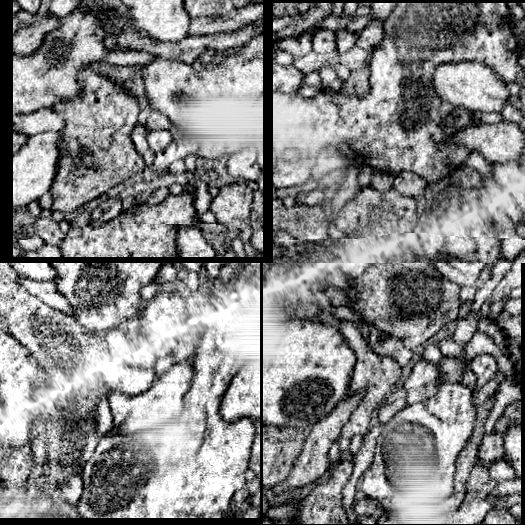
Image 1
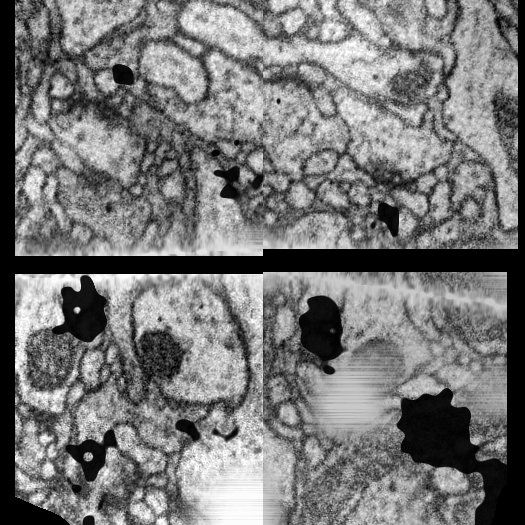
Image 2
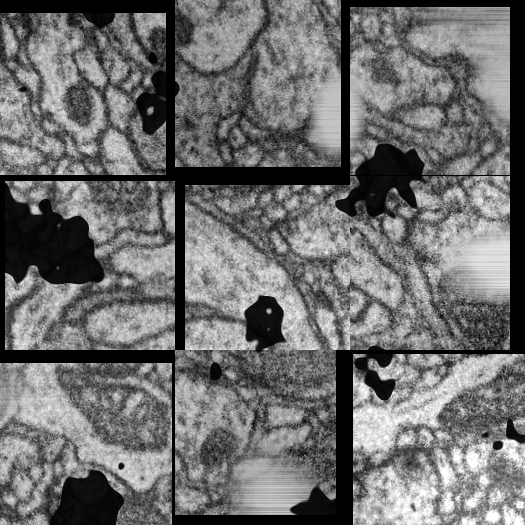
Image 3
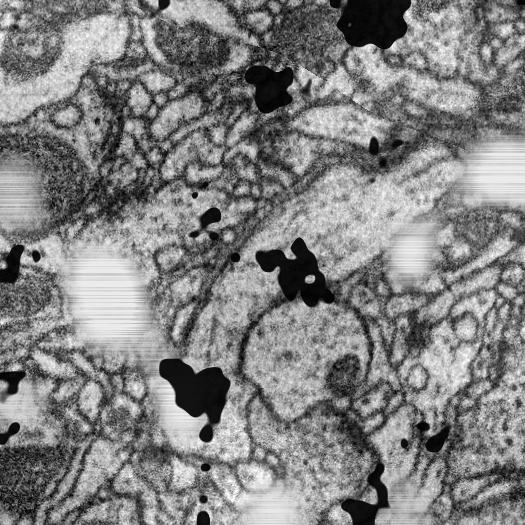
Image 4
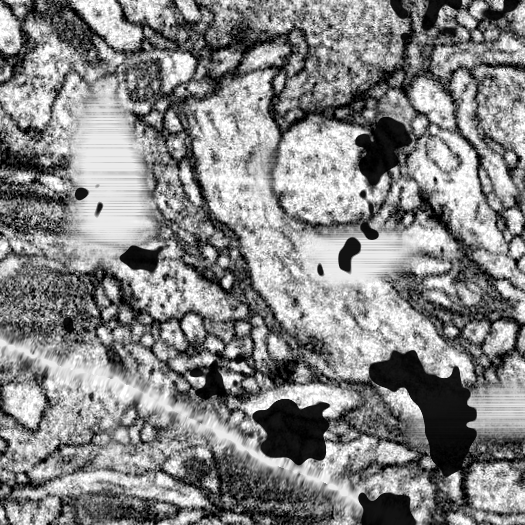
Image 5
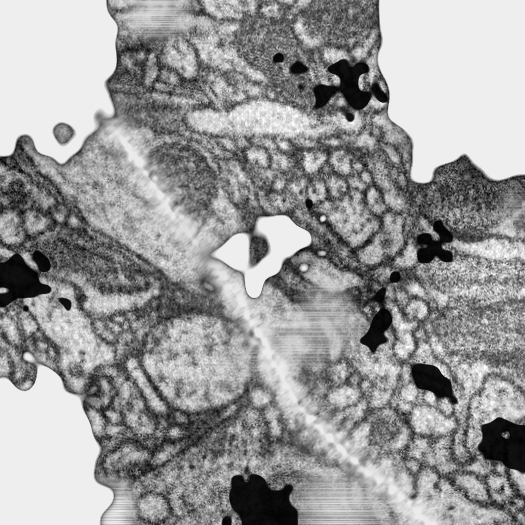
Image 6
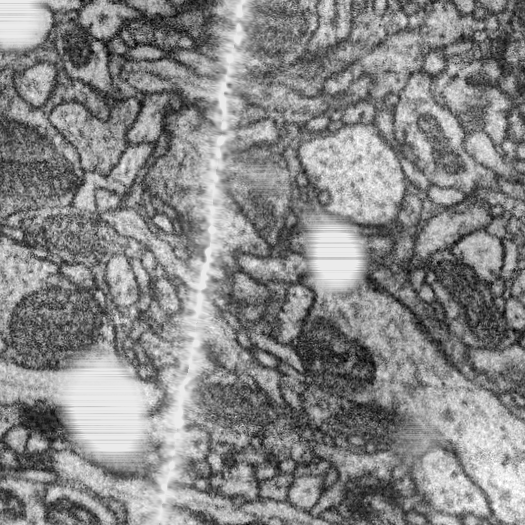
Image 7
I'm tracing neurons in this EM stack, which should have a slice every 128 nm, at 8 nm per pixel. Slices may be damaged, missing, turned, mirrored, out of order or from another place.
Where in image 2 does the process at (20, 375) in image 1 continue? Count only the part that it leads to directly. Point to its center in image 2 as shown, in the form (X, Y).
(449, 477)

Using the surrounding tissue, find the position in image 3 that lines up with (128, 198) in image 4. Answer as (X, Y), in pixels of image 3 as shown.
(192, 370)

